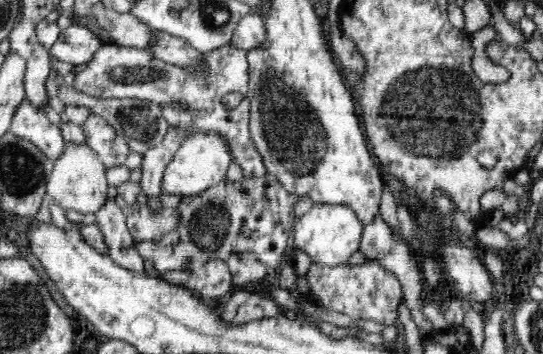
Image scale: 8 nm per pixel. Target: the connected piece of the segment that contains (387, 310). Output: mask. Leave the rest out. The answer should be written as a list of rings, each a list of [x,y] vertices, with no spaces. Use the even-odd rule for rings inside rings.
[[[368,263],[361,267],[347,269],[344,267],[328,268],[321,264],[312,264],[306,274],[311,290],[311,301],[321,303],[324,308],[331,311],[345,313],[349,317],[359,320],[373,320],[384,325],[394,325],[397,318],[397,307],[404,301],[402,287],[398,278],[388,270],[382,268],[378,263]]]

